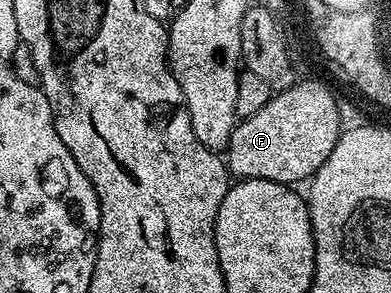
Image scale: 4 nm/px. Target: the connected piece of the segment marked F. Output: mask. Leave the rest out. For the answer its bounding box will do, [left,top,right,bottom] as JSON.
[227,81,339,185]

